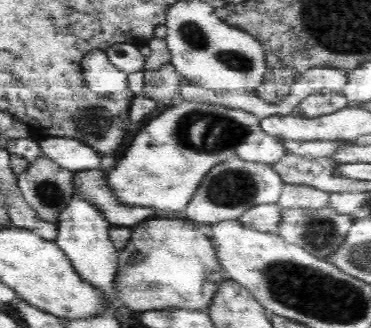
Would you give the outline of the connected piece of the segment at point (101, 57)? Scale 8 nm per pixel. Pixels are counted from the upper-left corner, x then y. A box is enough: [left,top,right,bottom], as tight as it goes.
[80,51,127,94]

